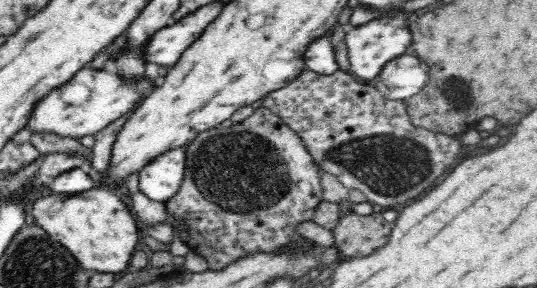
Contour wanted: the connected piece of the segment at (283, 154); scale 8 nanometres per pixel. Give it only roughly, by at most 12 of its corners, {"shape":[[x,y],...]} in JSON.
{"shape":[[262,105],[187,145],[166,203],[222,270],[294,243],[323,202],[303,140]]}

